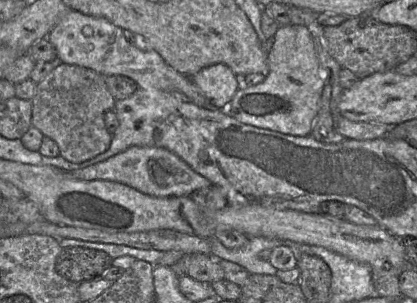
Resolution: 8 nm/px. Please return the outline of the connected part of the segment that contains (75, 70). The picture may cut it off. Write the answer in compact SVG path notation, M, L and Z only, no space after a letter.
M60 64L41 82L31 100L32 126L54 140L60 156L72 163L81 163L108 150L112 140L105 126L104 114L117 101L107 89L105 77L78 65Z

